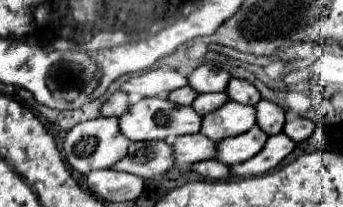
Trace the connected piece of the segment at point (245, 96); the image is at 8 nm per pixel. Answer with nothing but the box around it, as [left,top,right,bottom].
[227,79,261,105]

